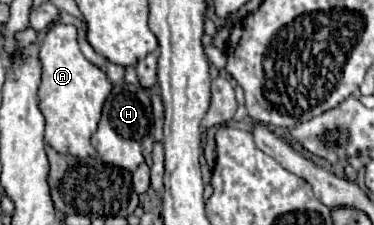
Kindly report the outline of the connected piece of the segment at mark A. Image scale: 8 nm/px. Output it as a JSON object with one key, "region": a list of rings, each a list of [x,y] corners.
{"region":[[[56,22],[48,28],[48,34],[40,46],[42,84],[38,88],[38,102],[40,112],[46,118],[46,144],[50,144],[60,154],[88,158],[94,156],[90,136],[98,126],[104,100],[112,90],[112,82],[98,66],[84,58],[76,38],[76,26],[72,24]]]}

